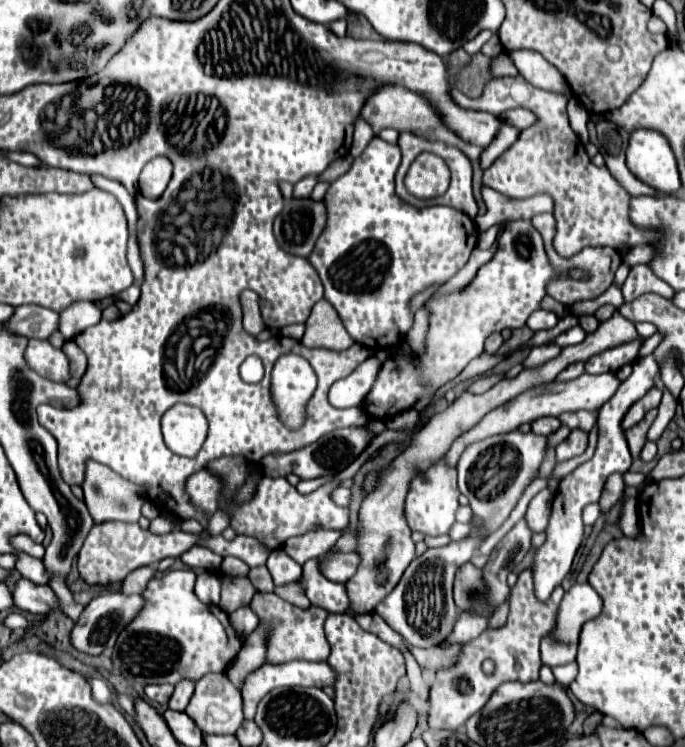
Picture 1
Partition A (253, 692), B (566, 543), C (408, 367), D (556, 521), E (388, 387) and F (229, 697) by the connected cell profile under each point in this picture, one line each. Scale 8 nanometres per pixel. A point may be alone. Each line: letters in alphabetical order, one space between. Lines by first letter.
A
B D
C E
F

